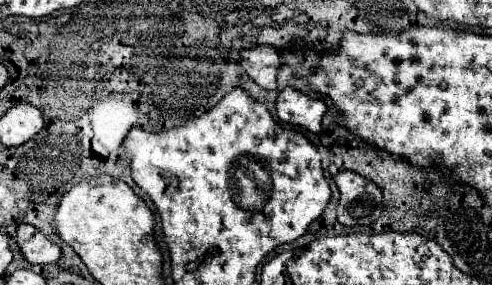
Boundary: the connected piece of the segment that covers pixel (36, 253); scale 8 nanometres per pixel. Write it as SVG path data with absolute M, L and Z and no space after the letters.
M19 225L17 227L17 241L19 241L19 249L25 255L25 259L33 265L47 265L47 263L55 263L61 257L61 249L59 245L51 243L39 229L35 229L33 225Z

